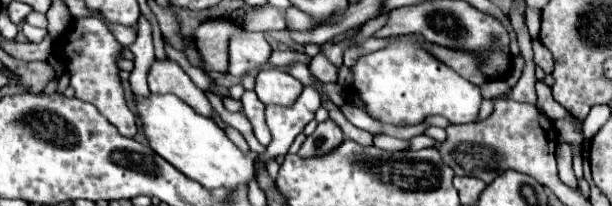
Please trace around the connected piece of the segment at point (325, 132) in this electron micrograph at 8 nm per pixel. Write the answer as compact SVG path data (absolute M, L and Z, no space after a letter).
M324 120L318 124L318 128L314 130L314 134L310 134L306 138L306 142L300 148L300 156L302 158L310 158L316 154L326 154L328 150L332 150L332 146L338 146L344 140L344 134L340 130L340 126L334 120Z

